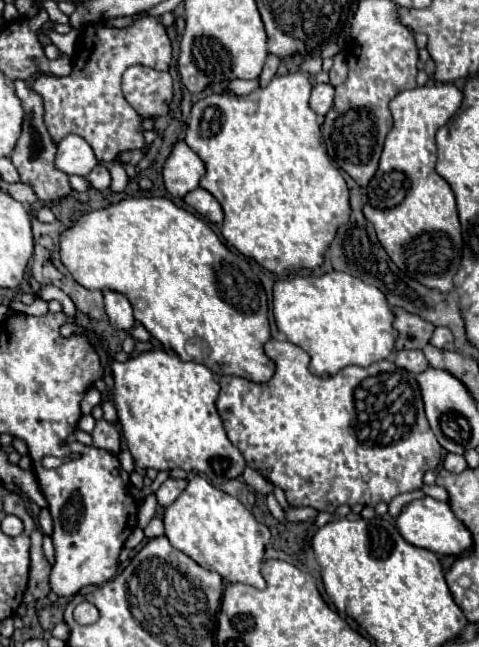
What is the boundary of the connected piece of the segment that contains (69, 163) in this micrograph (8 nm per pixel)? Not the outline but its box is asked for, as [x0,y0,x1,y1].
[56,135,98,175]

